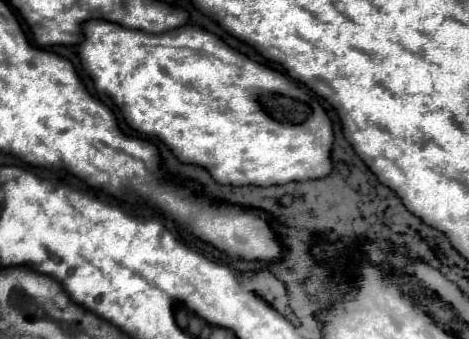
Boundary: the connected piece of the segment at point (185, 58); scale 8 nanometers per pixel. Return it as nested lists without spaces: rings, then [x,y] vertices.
[[[89,20],[83,24],[85,30],[85,42],[79,46],[79,58],[81,64],[85,68],[85,72],[89,72],[89,76],[95,82],[95,90],[99,94],[109,94],[115,102],[115,106],[121,110],[121,114],[125,116],[125,122],[151,138],[159,138],[163,144],[167,144],[181,162],[189,162],[189,164],[199,164],[203,168],[209,170],[209,174],[219,182],[219,184],[233,184],[233,186],[243,186],[243,184],[255,184],[255,186],[273,186],[273,184],[287,184],[287,182],[301,182],[301,180],[315,180],[315,178],[323,178],[329,176],[333,170],[331,164],[331,150],[333,150],[333,124],[331,118],[327,114],[327,110],[309,94],[305,94],[297,84],[293,84],[293,80],[289,80],[287,76],[283,76],[281,72],[249,58],[247,54],[231,48],[225,40],[221,40],[217,34],[201,28],[201,26],[181,26],[175,32],[165,32],[165,34],[147,34],[143,30],[131,30],[131,28],[123,28],[119,24],[107,22],[107,20]]]

